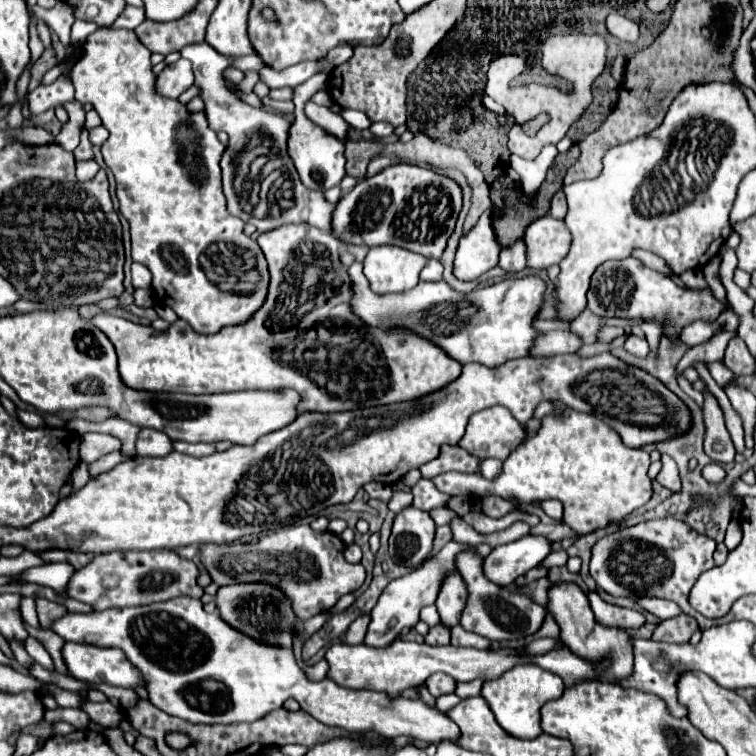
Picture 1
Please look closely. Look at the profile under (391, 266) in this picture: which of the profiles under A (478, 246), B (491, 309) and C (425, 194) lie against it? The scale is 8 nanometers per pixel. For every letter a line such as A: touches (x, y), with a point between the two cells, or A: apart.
A: apart
B: touches (386, 293)
C: touches (402, 248)

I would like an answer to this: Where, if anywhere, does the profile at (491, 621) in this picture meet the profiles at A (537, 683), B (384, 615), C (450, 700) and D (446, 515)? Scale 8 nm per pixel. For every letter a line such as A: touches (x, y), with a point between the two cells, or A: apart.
A: apart
B: touches (466, 551)
C: apart
D: apart

